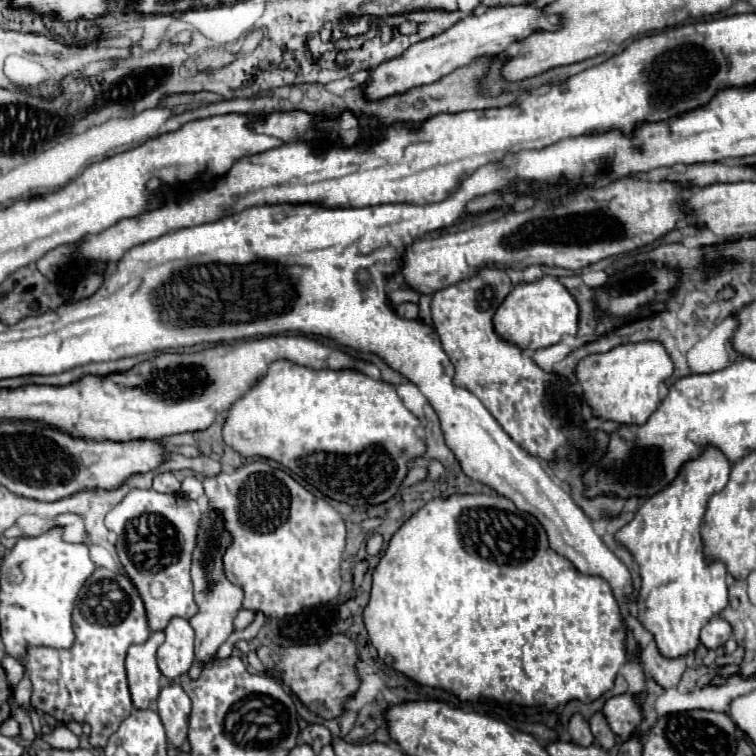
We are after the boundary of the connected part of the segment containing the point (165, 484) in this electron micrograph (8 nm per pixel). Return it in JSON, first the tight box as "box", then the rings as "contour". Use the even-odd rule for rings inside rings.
{"box":[152,473,180,493],"contour":[[[158,473],[154,477],[152,489],[160,491],[160,493],[178,493],[180,491],[180,481],[172,473]]]}

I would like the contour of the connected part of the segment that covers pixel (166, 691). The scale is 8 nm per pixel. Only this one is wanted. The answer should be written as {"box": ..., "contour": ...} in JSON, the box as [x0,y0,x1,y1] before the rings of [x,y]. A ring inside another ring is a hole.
{"box":[158,683,190,747],"contour":[[[168,683],[158,697],[158,713],[166,727],[168,741],[174,747],[180,747],[188,735],[188,717],[190,717],[190,697],[178,683]]]}

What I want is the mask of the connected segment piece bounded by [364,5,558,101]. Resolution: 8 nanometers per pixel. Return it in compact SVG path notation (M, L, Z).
M498 5L490 7L482 13L474 13L450 29L446 29L440 35L434 35L430 39L422 39L408 47L400 57L382 61L378 67L370 69L366 89L364 89L364 99L374 101L374 99L384 99L396 93L406 93L412 87L428 85L434 83L448 73L452 73L458 67L470 65L480 57L492 57L498 55L500 51L508 49L510 45L518 43L526 35L534 31L554 31L558 29L558 17L556 15L546 15L542 13L540 7L530 7L530 5Z

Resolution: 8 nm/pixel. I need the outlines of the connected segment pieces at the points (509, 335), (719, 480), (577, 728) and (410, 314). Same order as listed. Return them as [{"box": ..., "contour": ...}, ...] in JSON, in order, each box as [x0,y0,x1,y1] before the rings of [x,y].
[{"box":[492,275,578,353],"contour":[[[544,275],[540,281],[516,285],[494,313],[492,323],[496,335],[500,335],[504,341],[510,341],[518,345],[522,351],[532,353],[536,349],[558,343],[562,335],[576,335],[578,305],[556,277]]]},{"box":[614,447,730,659],"contour":[[[708,447],[698,459],[684,463],[678,477],[664,491],[646,499],[636,511],[634,519],[614,535],[616,543],[628,549],[640,567],[642,587],[636,599],[638,621],[642,623],[644,629],[648,629],[654,635],[658,651],[668,659],[694,653],[700,645],[700,629],[728,605],[726,567],[720,561],[714,563],[704,561],[702,539],[700,539],[700,521],[706,511],[708,499],[724,489],[724,485],[728,483],[728,475],[730,475],[730,461],[718,449]]]},{"box":[568,713,594,745],"contour":[[[580,713],[572,715],[572,719],[568,723],[568,733],[570,733],[572,741],[578,745],[592,745],[594,743],[594,735],[590,733],[588,721],[584,721],[584,717]]]},{"box":[396,303,418,319],"contour":[[[402,303],[396,307],[396,313],[404,319],[416,319],[418,317],[418,305],[416,303]]]}]

